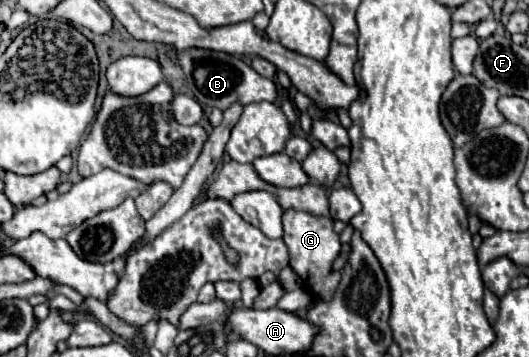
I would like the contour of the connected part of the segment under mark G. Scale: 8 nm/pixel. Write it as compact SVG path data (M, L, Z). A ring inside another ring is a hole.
M286 210L282 216L282 226L284 226L284 244L288 246L290 252L290 262L288 266L298 274L302 280L304 288L314 294L318 302L328 302L332 294L336 292L336 286L340 284L340 272L332 270L332 262L340 254L340 238L334 232L332 220L330 218L316 218L314 214L308 212L298 212L298 210Z

